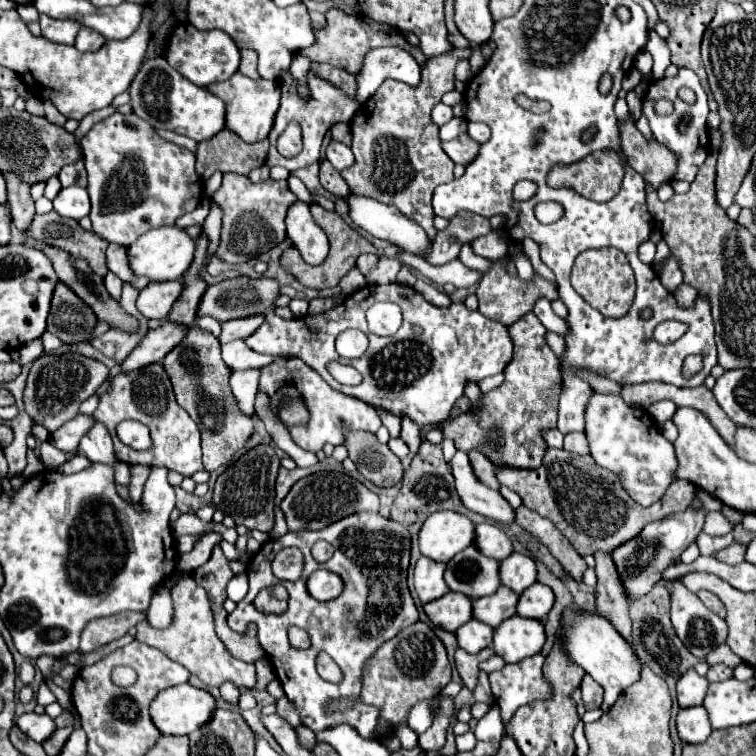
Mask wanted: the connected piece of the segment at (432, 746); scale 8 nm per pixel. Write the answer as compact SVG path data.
M446 700L438 712L438 716L434 718L434 724L420 734L418 744L422 750L432 750L432 752L440 752L440 748L446 742L446 730L450 724L450 714L452 714L452 700Z

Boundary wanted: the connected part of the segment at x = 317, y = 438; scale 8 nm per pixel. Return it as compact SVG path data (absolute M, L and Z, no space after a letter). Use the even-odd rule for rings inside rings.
M278 358L272 364L262 366L258 370L260 370L258 390L264 392L264 394L268 394L268 398L270 398L268 406L270 406L272 414L278 420L280 420L280 416L278 416L280 408L286 404L288 398L290 400L300 400L306 406L306 410L310 414L308 422L304 426L298 424L298 426L290 426L288 428L292 440L298 446L306 448L306 450L318 452L328 442L334 444L334 446L340 446L344 442L344 430L376 432L380 428L380 424L382 424L378 412L370 404L366 404L366 402L362 402L362 400L358 400L354 396L348 396L348 394L342 394L342 392L334 390L316 370L308 368L308 364L304 364L298 358L288 358L288 360L286 358ZM292 388L294 388L294 394L290 394Z

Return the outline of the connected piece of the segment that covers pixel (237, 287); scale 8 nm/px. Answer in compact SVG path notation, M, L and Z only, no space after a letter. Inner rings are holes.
M234 278L234 280L224 280L220 284L212 284L206 288L204 296L200 298L200 308L196 310L196 318L200 316L210 316L218 322L234 320L234 318L248 318L256 314L268 314L276 308L276 300L280 296L278 282L272 278Z

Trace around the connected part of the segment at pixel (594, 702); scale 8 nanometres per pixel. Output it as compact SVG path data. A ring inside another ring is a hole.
M588 674L582 678L582 698L584 698L584 702L586 702L586 708L588 710L596 710L596 708L600 708L600 704L602 704L602 694L604 694L604 690L600 688L600 684L596 684Z

